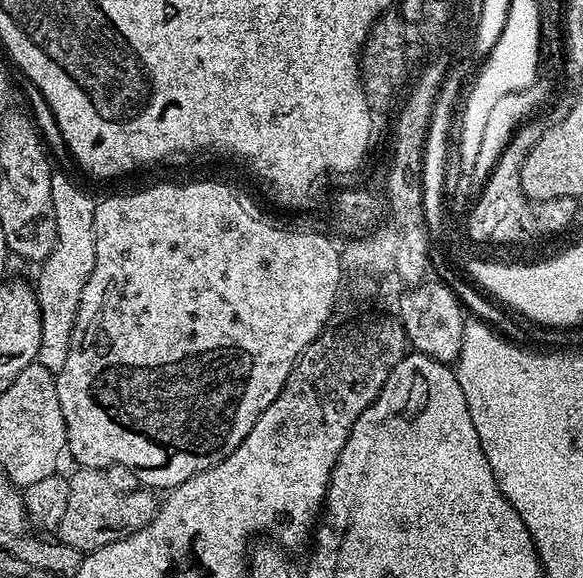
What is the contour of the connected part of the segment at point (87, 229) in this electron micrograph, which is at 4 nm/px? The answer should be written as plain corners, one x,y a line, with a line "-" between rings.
61,172
55,173
52,180
52,200
54,201
54,215
58,225
58,243
45,262
41,263
36,281
36,293
38,296
38,307
40,308
40,352
37,361
44,368
58,375
64,360
68,360
68,352
73,340
74,325
77,320
77,309
80,308
81,289
94,267
94,208
95,199
90,199
78,186
73,186

